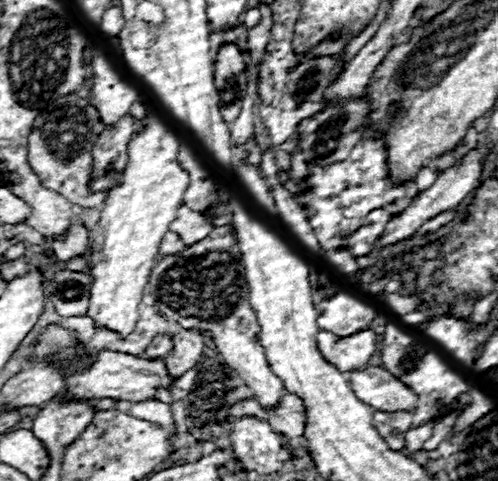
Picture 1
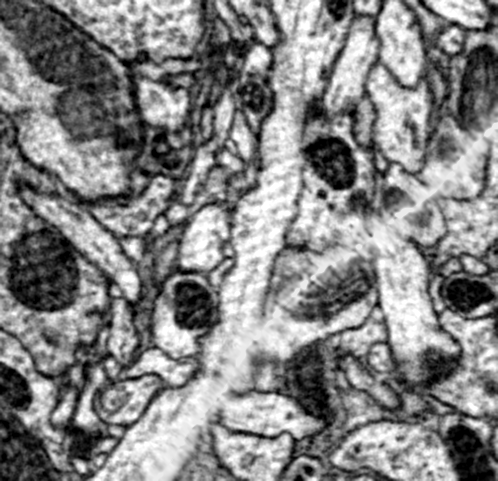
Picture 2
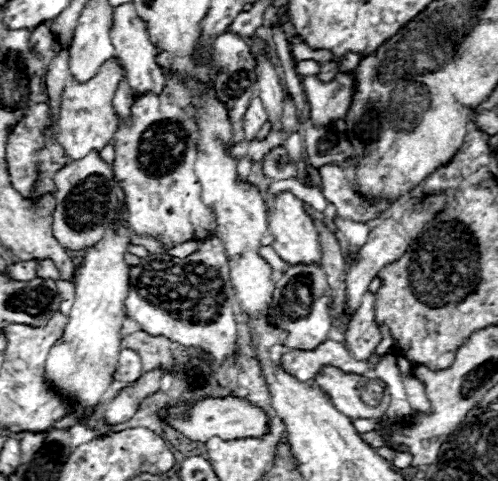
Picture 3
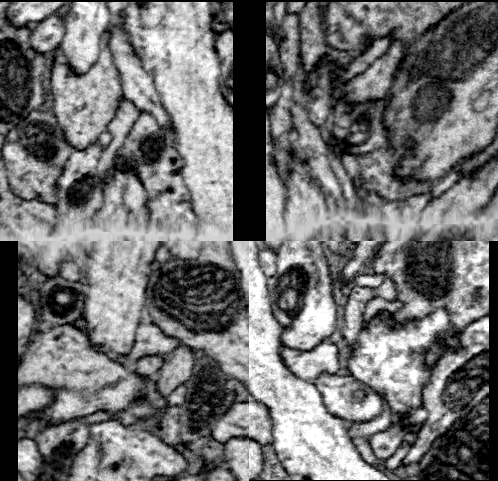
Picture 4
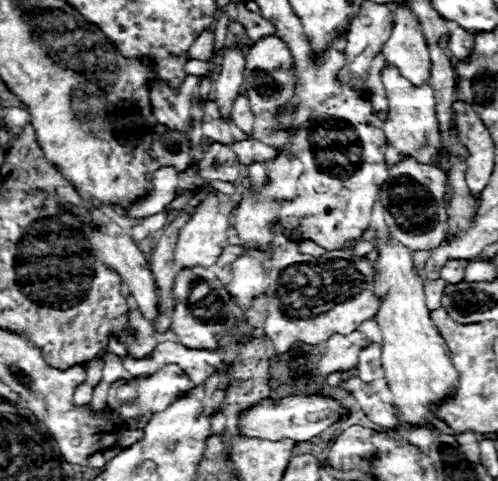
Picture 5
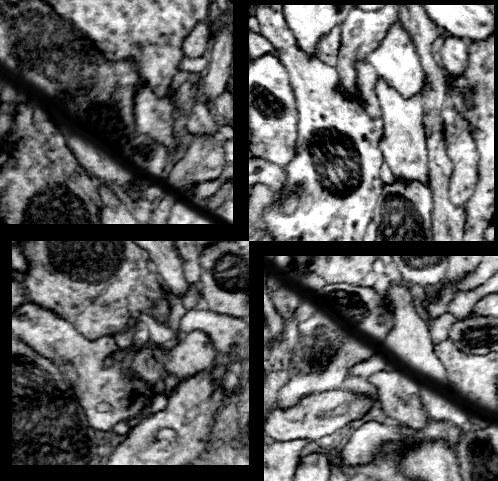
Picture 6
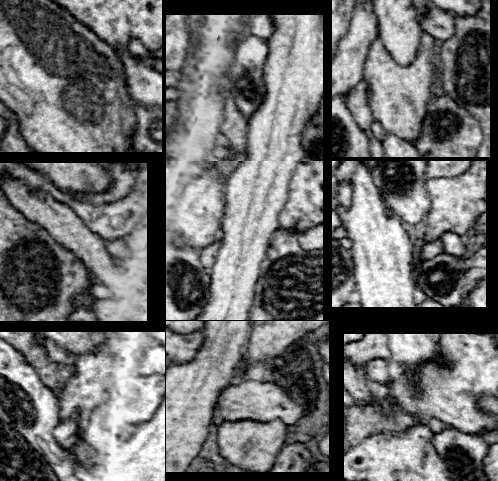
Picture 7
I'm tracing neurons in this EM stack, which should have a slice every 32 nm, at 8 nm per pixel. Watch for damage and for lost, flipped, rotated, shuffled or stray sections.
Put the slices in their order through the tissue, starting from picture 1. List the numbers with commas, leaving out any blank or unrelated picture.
1, 4, 7, 2, 3, 5, 6

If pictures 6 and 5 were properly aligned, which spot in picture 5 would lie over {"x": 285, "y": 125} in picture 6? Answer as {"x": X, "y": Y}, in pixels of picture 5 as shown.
{"x": 284, "y": 108}

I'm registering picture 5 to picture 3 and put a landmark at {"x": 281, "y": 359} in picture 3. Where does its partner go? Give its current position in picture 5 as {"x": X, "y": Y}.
{"x": 216, "y": 359}

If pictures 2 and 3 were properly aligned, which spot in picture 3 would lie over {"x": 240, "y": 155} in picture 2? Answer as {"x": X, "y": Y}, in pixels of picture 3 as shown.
{"x": 256, "y": 140}

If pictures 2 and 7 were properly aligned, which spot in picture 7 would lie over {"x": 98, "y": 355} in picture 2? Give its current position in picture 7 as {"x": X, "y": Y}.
{"x": 108, "y": 369}

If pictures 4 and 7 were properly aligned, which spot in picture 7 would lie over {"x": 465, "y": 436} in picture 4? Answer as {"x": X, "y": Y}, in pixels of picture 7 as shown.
{"x": 12, "y": 456}

